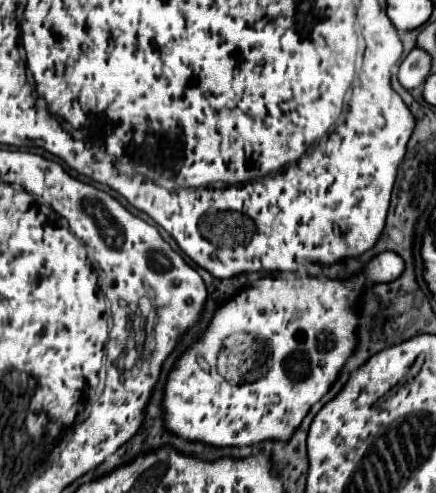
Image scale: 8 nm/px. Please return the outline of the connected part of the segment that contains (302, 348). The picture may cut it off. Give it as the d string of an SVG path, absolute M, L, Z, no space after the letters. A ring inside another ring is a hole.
M383 252L365 266L359 278L353 278L349 282L331 282L331 280L315 280L315 278L259 280L255 282L255 286L245 288L241 294L237 294L233 300L229 300L215 312L207 332L201 336L197 344L193 344L179 358L177 366L169 374L167 386L165 386L165 398L163 398L165 428L183 438L203 440L215 446L253 446L265 438L289 440L293 430L301 424L301 420L309 412L309 408L325 396L329 386L335 382L337 372L341 370L345 358L349 358L349 354L355 348L355 342L357 342L355 340L355 326L357 326L355 294L359 294L359 290L371 282L373 284L391 282L401 274L403 274L403 258L399 258L399 254ZM249 334L267 342L269 346L267 374L255 382L245 382L245 380L247 380L247 374L257 366L261 348Z

